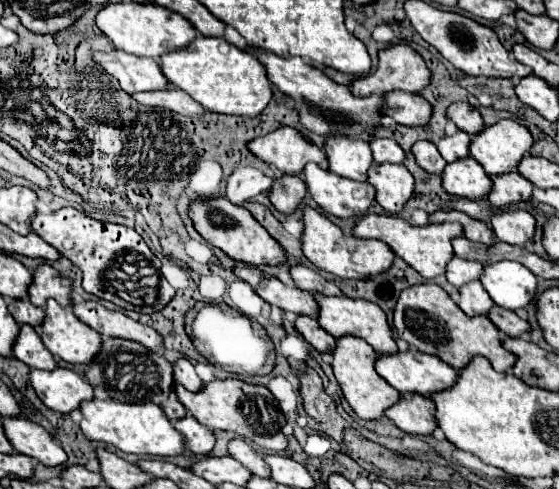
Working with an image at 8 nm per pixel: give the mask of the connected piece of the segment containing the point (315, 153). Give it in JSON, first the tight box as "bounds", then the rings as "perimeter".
{"bounds":[248,126,322,174],"perimeter":[[[290,126],[254,138],[248,146],[250,152],[254,152],[260,160],[284,174],[302,174],[308,162],[316,162],[318,166],[322,166],[322,150],[310,144],[306,138],[300,136],[298,130]]]}

